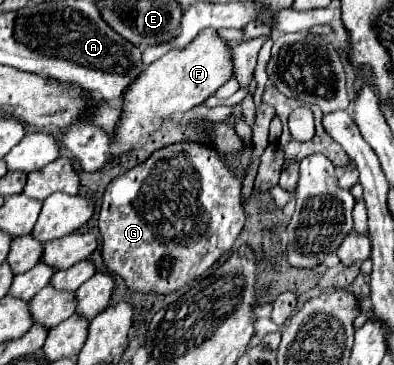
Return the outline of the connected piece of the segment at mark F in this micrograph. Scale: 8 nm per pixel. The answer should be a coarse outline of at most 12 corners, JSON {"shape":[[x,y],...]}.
{"shape":[[206,28],[146,66],[122,96],[114,158],[232,78]]}

